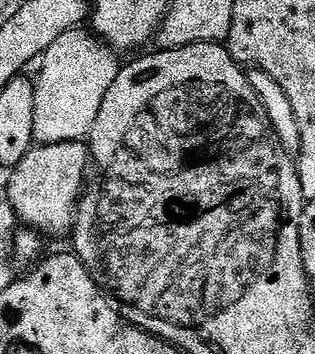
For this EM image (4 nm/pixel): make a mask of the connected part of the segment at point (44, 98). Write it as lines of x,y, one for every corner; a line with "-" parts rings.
73,27
63,37
51,41
45,54
40,56
41,72
35,75
35,139
42,143
76,143
88,136
95,125
95,117
99,117
99,105
103,105
103,97
107,97
107,89
111,89
111,81
121,71
122,64
117,63
118,52
102,41
92,30

